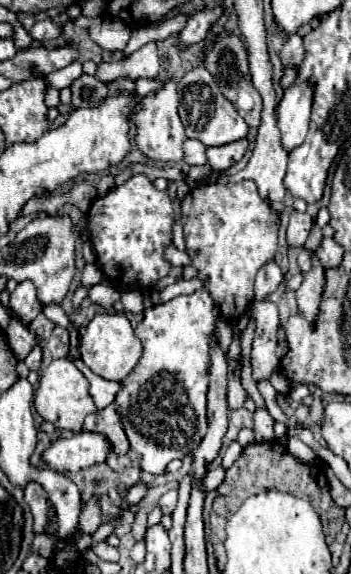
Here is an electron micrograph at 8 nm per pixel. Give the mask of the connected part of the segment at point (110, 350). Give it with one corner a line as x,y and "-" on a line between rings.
123,313
95,315
89,321
85,335
81,339
81,359
83,359
83,363
93,373
97,373
97,375
101,375
103,379
109,379
109,381
123,381
131,373
131,369
137,365
137,361
141,359
141,351
143,351
143,345
135,337
133,327

